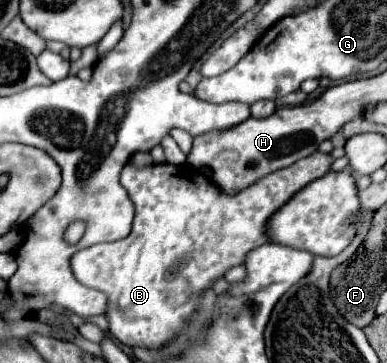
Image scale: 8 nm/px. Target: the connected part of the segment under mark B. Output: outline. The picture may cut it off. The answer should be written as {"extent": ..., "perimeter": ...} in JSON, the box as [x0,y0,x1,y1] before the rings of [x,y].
{"extent":[71,151,333,347],"perimeter":[[[315,151],[313,155],[299,159],[291,167],[275,171],[273,175],[263,177],[259,183],[253,183],[245,191],[237,195],[227,195],[219,187],[213,185],[201,171],[193,169],[191,165],[151,165],[151,167],[135,167],[127,163],[121,171],[121,185],[127,189],[129,199],[135,205],[135,221],[133,231],[129,237],[113,241],[113,243],[99,243],[87,247],[73,255],[71,267],[75,277],[97,291],[107,295],[107,311],[105,317],[109,321],[111,335],[123,345],[141,345],[141,347],[161,347],[171,337],[175,337],[189,321],[197,299],[201,297],[203,289],[207,289],[217,277],[223,277],[227,269],[241,265],[245,255],[261,245],[267,243],[265,223],[277,207],[289,201],[301,187],[307,183],[323,177],[333,163],[331,155]]]}

